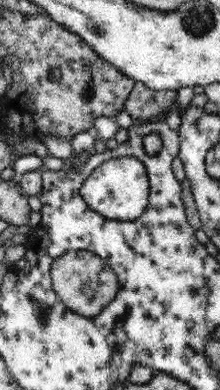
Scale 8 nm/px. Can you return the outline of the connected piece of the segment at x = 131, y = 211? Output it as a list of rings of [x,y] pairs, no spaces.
[[[135,157],[113,158],[95,168],[80,187],[80,194],[96,213],[118,222],[133,222],[141,217],[149,205],[146,167]]]

